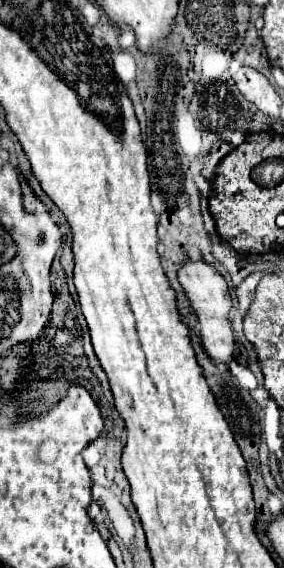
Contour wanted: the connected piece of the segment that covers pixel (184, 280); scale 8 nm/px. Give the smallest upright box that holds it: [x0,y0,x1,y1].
[177,261,237,363]

